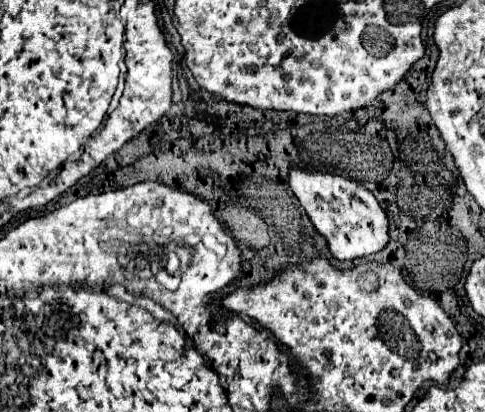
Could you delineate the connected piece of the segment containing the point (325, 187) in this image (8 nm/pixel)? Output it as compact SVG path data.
M294 166L290 172L290 188L306 210L310 222L314 224L314 230L326 240L332 258L340 262L366 258L384 250L384 246L388 244L386 212L382 210L374 194L362 184L336 174L306 168L300 170L298 166Z

